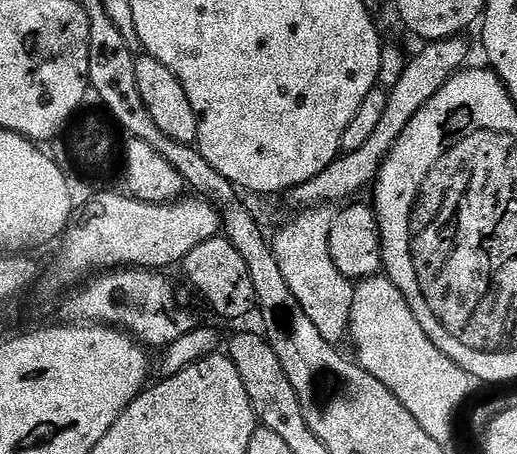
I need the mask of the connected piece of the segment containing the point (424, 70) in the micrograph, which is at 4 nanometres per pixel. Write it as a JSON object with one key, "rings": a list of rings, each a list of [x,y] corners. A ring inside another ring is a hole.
{"rings":[[[451,38],[449,40],[436,40],[422,46],[415,56],[411,55],[406,61],[404,74],[400,74],[400,82],[388,90],[386,97],[386,109],[384,118],[376,125],[376,130],[360,150],[339,155],[338,159],[331,162],[326,169],[316,178],[304,182],[300,187],[293,189],[292,197],[298,206],[334,206],[337,200],[349,201],[361,188],[369,189],[378,178],[378,171],[386,156],[396,146],[400,134],[404,134],[404,126],[416,118],[416,114],[467,63],[466,55],[470,52],[468,45],[462,38]],[[350,196],[350,197],[349,197]]]}

